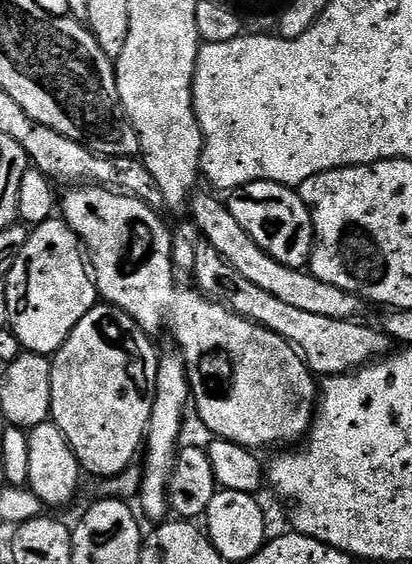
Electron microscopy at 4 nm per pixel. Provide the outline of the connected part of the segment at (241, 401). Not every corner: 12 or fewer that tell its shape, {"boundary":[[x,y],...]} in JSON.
{"boundary":[[75,185],[100,300],[166,327],[216,439],[298,444],[317,379],[277,333],[179,286],[156,208]]}

